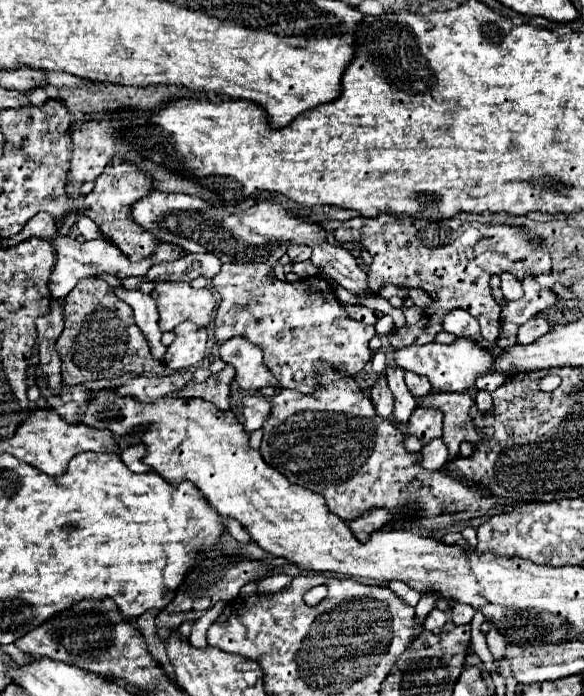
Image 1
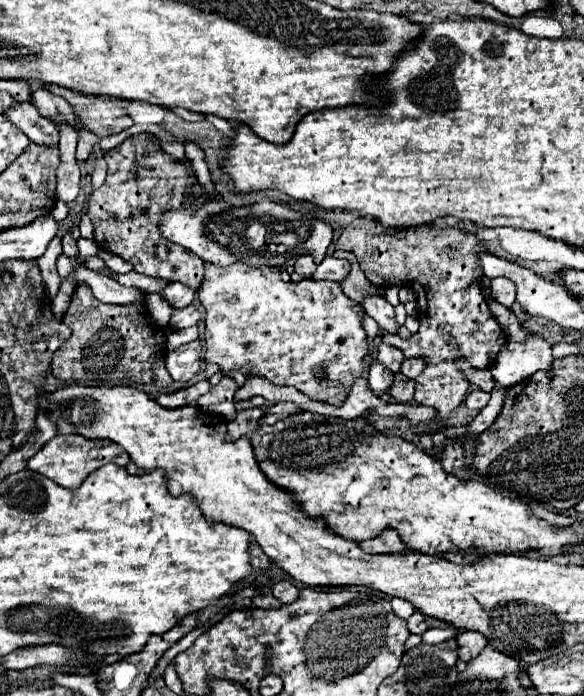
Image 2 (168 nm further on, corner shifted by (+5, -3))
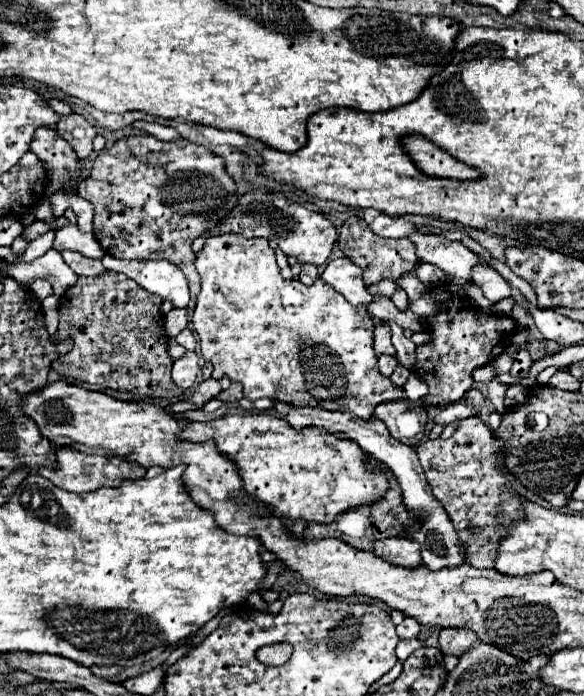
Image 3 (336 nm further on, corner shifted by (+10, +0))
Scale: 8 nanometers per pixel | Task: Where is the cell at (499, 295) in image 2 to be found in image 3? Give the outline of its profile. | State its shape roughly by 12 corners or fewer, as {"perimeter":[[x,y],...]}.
{"perimeter":[[476,265],[470,283],[492,303],[510,297],[510,285],[490,265]]}

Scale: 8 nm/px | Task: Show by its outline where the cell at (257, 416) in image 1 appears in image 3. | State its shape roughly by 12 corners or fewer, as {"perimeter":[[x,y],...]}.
{"perimeter":[[292,407],[294,429],[320,427],[356,441],[396,475],[420,517],[410,537],[432,571],[466,563],[416,449],[378,419]]}

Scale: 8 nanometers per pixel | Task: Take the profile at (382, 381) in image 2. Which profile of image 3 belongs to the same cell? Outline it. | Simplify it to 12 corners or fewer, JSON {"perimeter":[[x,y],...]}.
{"perimeter":[[378,355],[380,373],[390,377],[398,365],[392,355]]}

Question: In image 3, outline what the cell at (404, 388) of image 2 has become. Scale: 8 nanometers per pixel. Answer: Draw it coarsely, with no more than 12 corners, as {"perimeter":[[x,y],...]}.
{"perimeter":[[266,239],[196,253],[200,351],[250,401],[404,399],[374,319]]}

